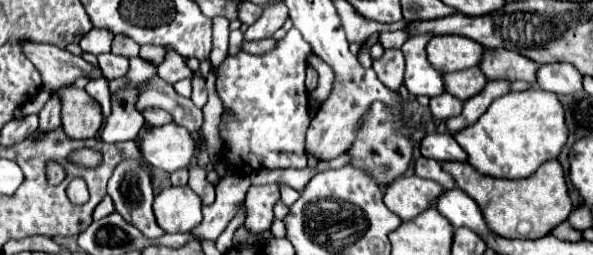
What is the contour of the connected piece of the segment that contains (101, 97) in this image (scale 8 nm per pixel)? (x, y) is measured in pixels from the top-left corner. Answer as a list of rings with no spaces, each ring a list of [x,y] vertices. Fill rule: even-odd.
[[[100,78],[100,82],[95,79],[91,79],[90,82],[86,85],[85,90],[88,94],[91,95],[90,84],[92,82],[92,98],[102,106],[102,116],[106,118],[108,116],[108,112],[110,112],[110,108],[108,108],[108,100],[110,100],[110,90],[108,90],[108,82],[104,82],[102,78]]]

